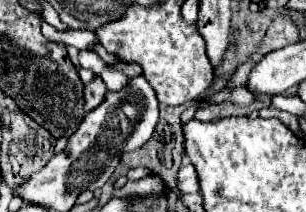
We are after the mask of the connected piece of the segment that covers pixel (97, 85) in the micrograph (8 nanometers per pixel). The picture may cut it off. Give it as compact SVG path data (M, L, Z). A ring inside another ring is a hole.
M95 78L91 84L87 84L85 86L85 110L91 112L93 108L97 108L97 104L105 100L105 94L107 94L107 88L101 78Z

